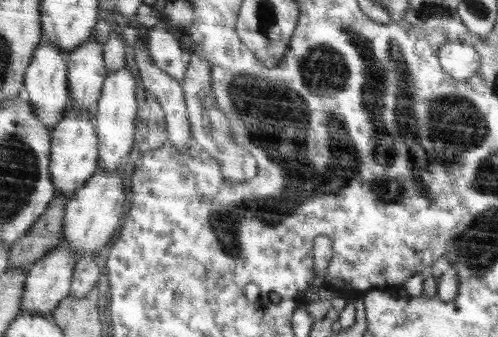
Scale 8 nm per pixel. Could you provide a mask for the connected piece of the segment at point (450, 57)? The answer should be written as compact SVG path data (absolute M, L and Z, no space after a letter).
M446 41L437 53L442 69L456 81L472 77L479 66L478 51L464 42Z

